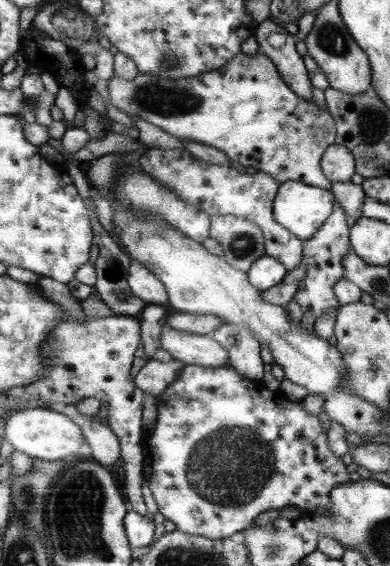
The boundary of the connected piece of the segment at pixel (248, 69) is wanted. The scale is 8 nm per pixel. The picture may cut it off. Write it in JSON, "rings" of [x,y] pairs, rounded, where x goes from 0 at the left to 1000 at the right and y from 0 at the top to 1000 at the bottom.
{"rings":[[[669,87],[651,95],[628,95],[615,90],[615,94],[605,95],[605,101],[590,106],[574,118],[554,120],[538,127],[523,127],[510,134],[444,141],[441,138],[413,138],[410,134],[354,127],[346,138],[331,141],[290,133],[277,141],[274,152],[282,182],[297,189],[297,193],[328,201],[333,207],[362,207],[369,214],[382,214],[390,221],[421,228],[426,235],[454,242],[459,247],[487,246],[562,263],[595,284],[610,284],[610,288],[626,292],[631,297],[654,295],[664,302],[695,307],[718,325],[733,320],[772,320],[785,327],[800,327],[800,330],[849,334],[849,318],[828,304],[823,284],[828,281],[828,270],[862,249],[864,223],[859,221],[856,208],[841,193],[838,196],[828,196],[813,189],[803,175],[777,175],[777,171],[767,171],[767,166],[759,166],[746,152],[738,152],[736,145],[726,141],[723,131],[710,122],[708,113]]]}

